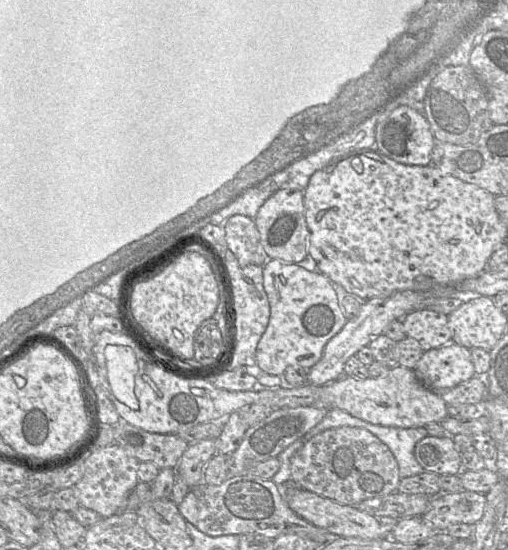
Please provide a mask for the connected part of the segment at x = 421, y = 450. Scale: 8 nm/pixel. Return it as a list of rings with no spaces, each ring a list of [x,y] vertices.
[[[426,436],[414,447],[417,462],[427,472],[437,475],[459,475],[463,471],[461,452],[452,437]]]

